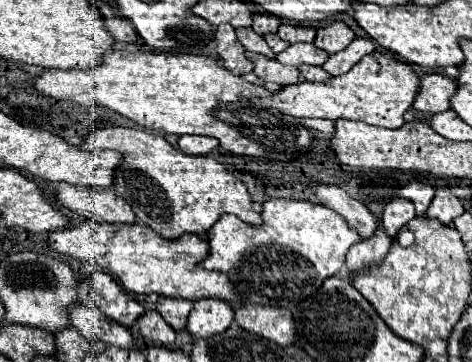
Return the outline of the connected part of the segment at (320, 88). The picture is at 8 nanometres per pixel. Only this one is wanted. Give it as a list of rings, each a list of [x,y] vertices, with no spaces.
[[[370,53],[362,57],[356,67],[352,67],[346,75],[330,77],[322,83],[310,83],[302,81],[296,85],[286,85],[282,91],[274,93],[268,99],[254,99],[254,103],[262,107],[274,107],[286,115],[294,117],[320,117],[320,119],[352,119],[352,121],[364,121],[378,127],[398,129],[402,127],[404,113],[412,107],[418,91],[420,91],[420,77],[414,73],[414,69],[392,57],[392,63],[384,63],[382,53]]]

